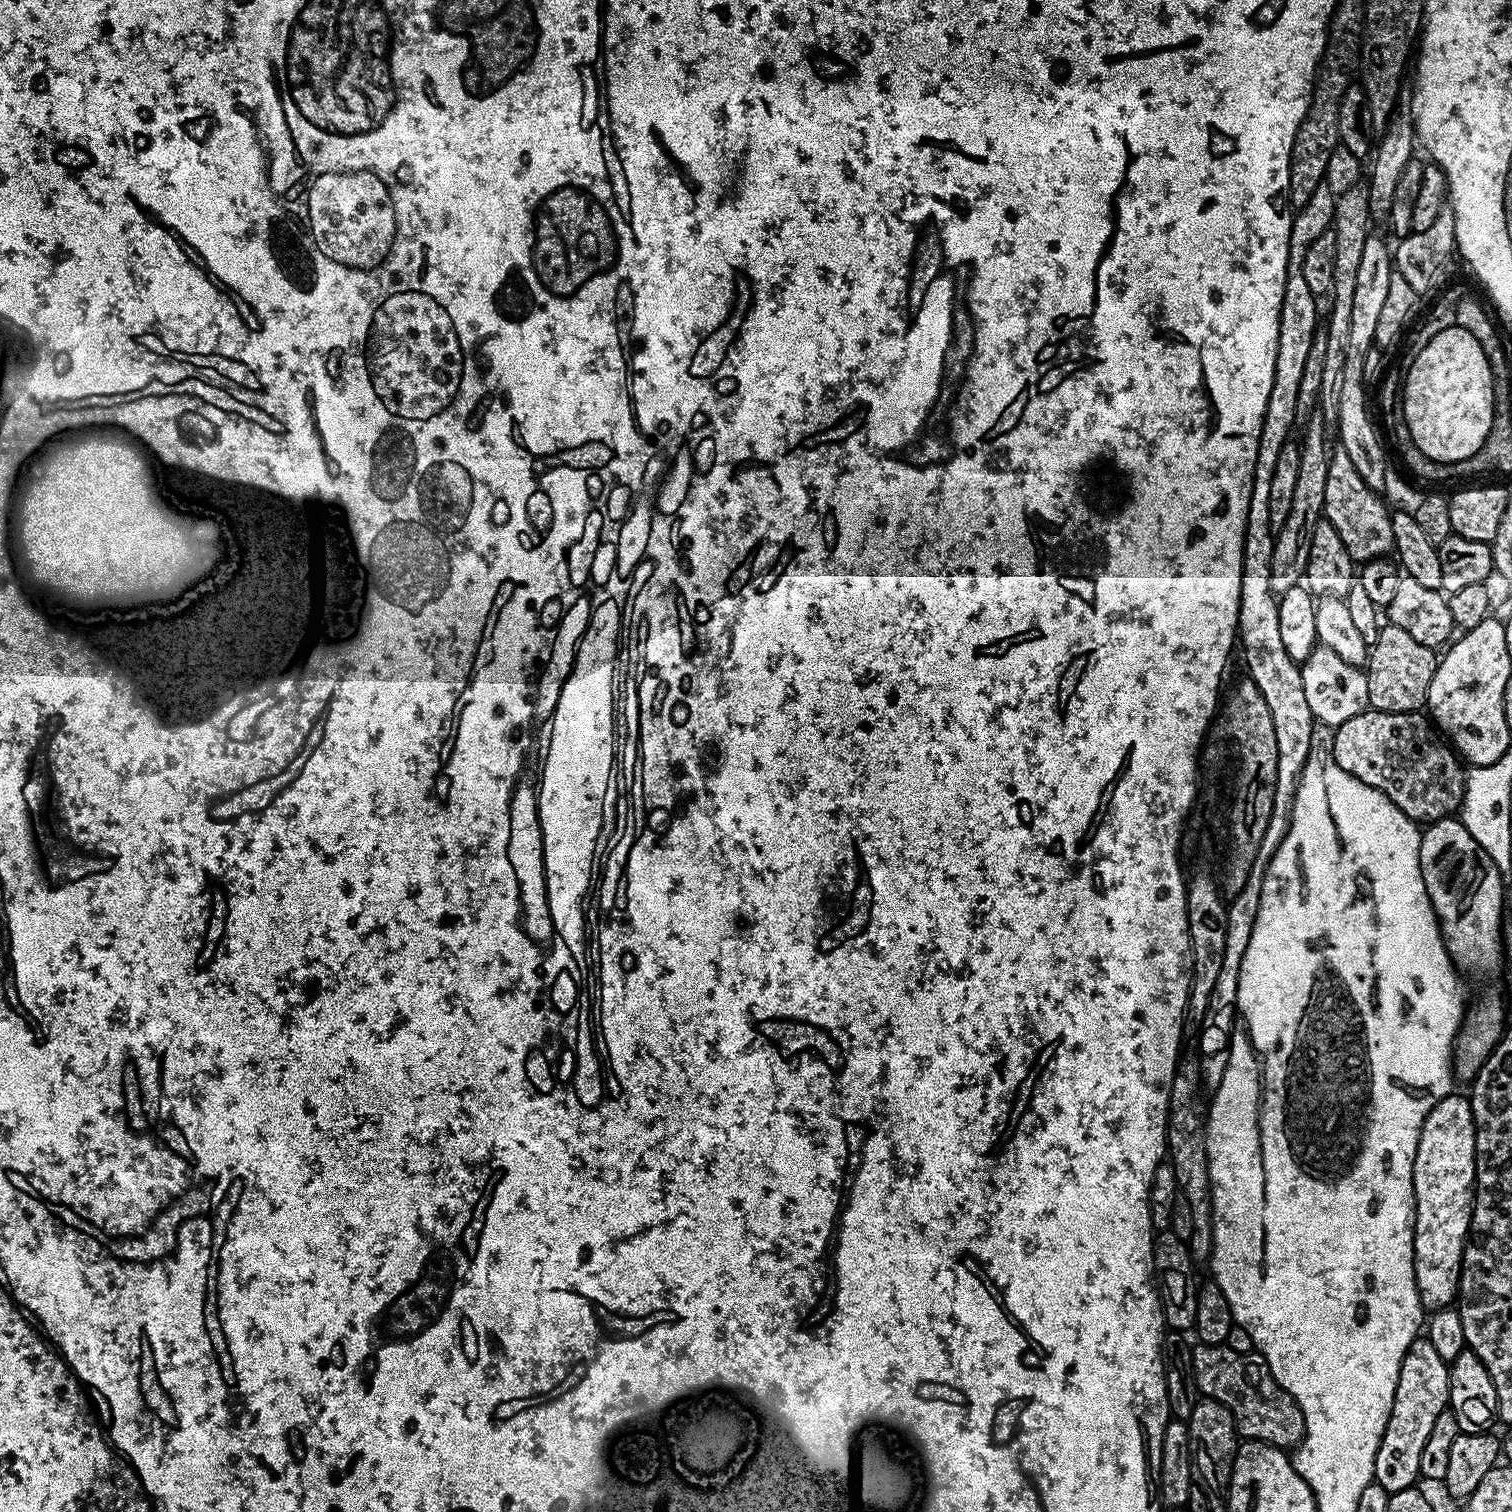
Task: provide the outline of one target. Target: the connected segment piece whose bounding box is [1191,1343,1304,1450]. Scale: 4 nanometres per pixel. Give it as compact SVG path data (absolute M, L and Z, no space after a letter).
M1197 1343L1191 1349L1192 1374L1197 1389L1232 1412L1237 1433L1244 1440L1261 1440L1275 1448L1291 1449L1304 1438L1304 1415L1294 1397L1278 1386L1259 1352L1239 1353L1226 1344Z

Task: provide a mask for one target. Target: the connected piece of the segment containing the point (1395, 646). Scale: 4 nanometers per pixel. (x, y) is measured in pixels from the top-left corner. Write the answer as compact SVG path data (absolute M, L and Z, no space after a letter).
M1385 623L1368 654L1366 671L1369 705L1377 712L1421 711L1428 703L1430 678L1434 678L1437 663L1438 656L1433 649L1410 638L1406 630L1398 630L1398 626Z

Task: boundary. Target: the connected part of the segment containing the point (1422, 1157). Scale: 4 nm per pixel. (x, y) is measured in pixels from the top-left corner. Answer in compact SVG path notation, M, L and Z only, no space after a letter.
M1453 1094L1442 1098L1430 1110L1430 1114L1424 1120L1424 1125L1420 1127L1420 1137L1418 1138L1418 1150L1414 1158L1414 1194L1416 1195L1416 1229L1414 1230L1414 1278L1418 1286L1420 1303L1425 1309L1435 1310L1437 1308L1449 1307L1457 1299L1460 1290L1460 1263L1464 1257L1464 1246L1468 1242L1468 1229L1472 1227L1472 1202L1476 1190L1476 1123L1472 1113L1472 1101L1467 1095L1459 1096Z

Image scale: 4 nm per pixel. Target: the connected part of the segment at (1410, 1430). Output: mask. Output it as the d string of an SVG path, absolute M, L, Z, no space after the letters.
M1426 1338L1415 1340L1402 1358L1402 1370L1394 1390L1394 1406L1374 1462L1375 1483L1381 1484L1389 1494L1411 1488L1421 1479L1420 1463L1426 1438L1430 1438L1434 1422L1438 1422L1442 1410L1448 1407L1449 1367L1449 1361L1443 1360Z

